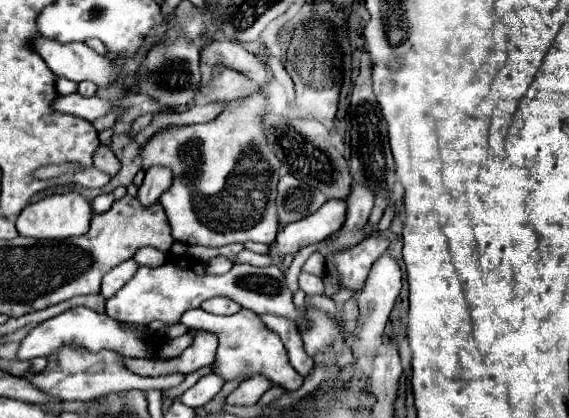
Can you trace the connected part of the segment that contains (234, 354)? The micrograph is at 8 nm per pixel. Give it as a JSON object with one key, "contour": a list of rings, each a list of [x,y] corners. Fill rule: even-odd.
{"contour":[[[197,308],[197,310],[187,310],[181,316],[181,324],[185,324],[189,330],[199,328],[199,330],[209,330],[211,334],[217,336],[219,340],[219,348],[217,348],[217,356],[215,362],[211,364],[213,374],[223,376],[223,380],[247,380],[255,374],[265,376],[269,382],[273,382],[275,386],[281,386],[285,390],[299,390],[303,384],[303,376],[297,374],[293,370],[293,366],[289,364],[289,356],[287,350],[281,342],[281,338],[269,330],[259,316],[255,316],[251,310],[239,310],[233,316],[215,316],[215,314],[207,314],[205,310]]]}

